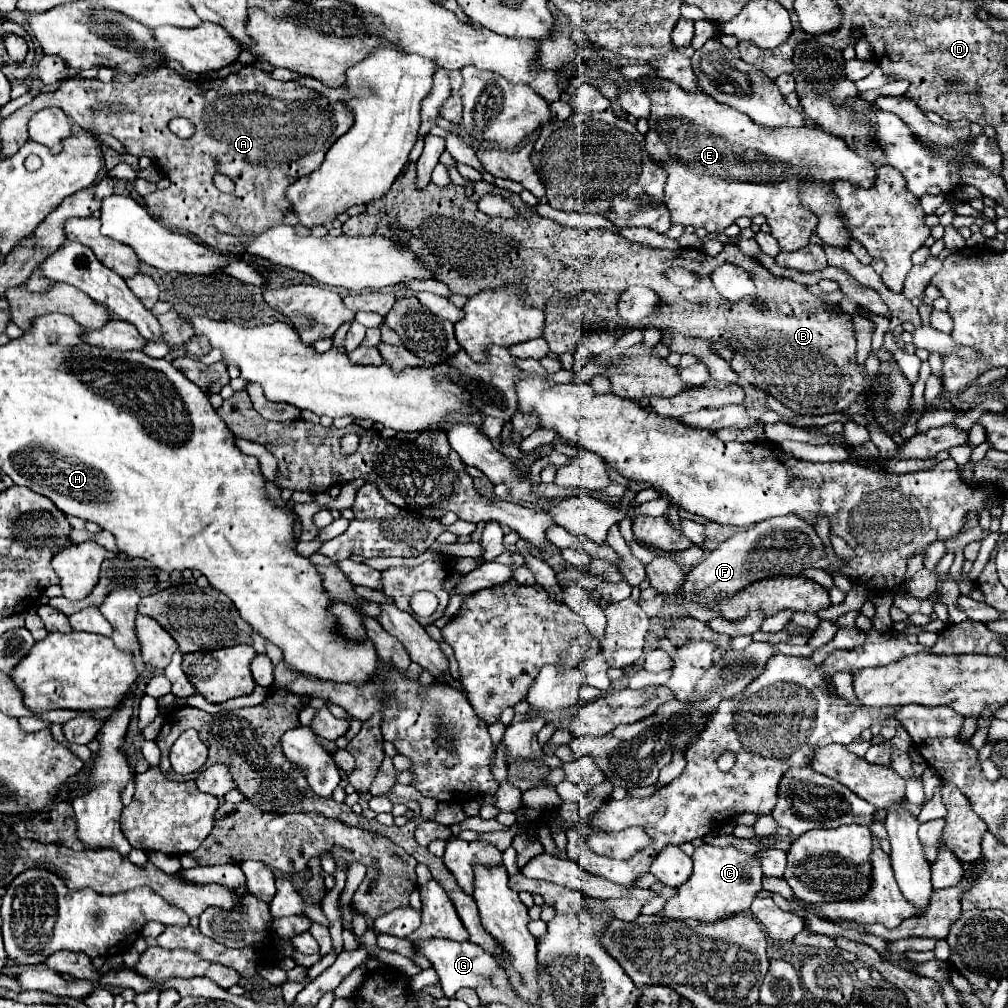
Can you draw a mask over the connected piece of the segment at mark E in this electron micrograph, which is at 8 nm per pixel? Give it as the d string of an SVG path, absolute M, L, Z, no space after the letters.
M649 76L649 79L655 81L655 89L645 89L653 101L649 133L645 135L645 151L649 153L651 161L663 163L661 167L667 173L663 203L671 213L673 225L691 225L695 229L703 227L709 233L721 233L725 227L735 223L737 217L765 215L771 235L777 239L781 251L797 251L809 243L813 227L817 225L817 219L813 219L813 215L809 215L809 211L805 211L797 199L801 163L805 163L805 167L813 167L813 175L817 175L817 179L845 179L857 187L873 187L875 183L873 163L853 153L841 137L811 127L801 127L801 131L765 131L765 127L757 127L745 113L729 105L721 105L709 95L685 91L679 85L659 77Z

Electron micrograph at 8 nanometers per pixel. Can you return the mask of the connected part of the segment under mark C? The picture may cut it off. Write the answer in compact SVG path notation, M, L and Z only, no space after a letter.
M701 845L691 855L693 859L693 873L689 881L685 881L681 887L677 887L677 895L671 897L663 909L659 911L661 917L669 919L697 919L703 923L713 923L717 919L733 917L743 911L749 911L753 899L763 889L761 879L761 863L757 861L757 855L747 855L737 851L735 847L713 847L713 845Z

